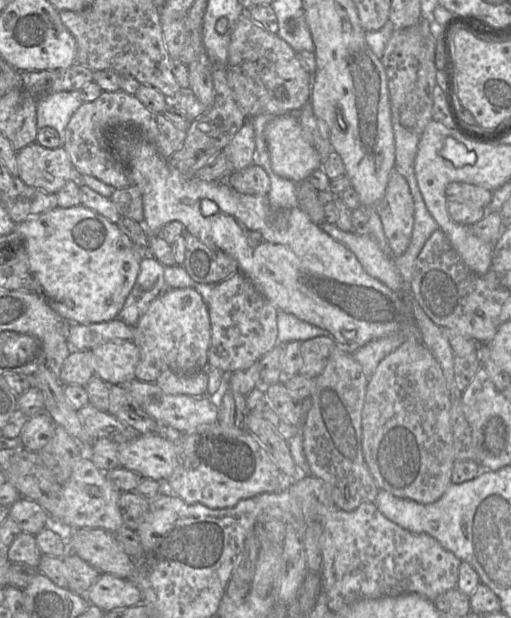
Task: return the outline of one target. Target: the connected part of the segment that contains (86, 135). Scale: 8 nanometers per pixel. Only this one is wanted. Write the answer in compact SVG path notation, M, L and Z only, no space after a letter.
M118 90L103 91L94 101L84 102L72 115L64 134L62 147L80 175L93 176L114 188L131 185L127 170L117 161L113 151L139 149L144 139L169 159L180 149L186 138L186 131L178 129L161 113L147 109L134 94Z

